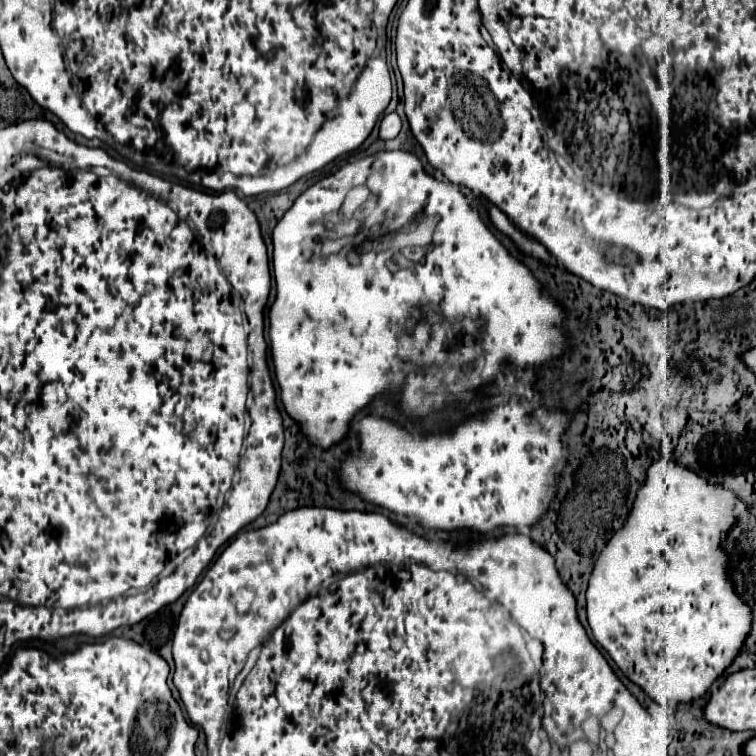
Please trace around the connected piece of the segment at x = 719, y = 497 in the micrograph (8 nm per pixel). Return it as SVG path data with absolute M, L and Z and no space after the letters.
M661 456L657 462L653 462L647 468L647 476L645 482L639 486L633 508L627 514L627 520L623 524L621 530L617 530L603 546L603 550L599 552L599 558L593 564L591 570L591 578L587 584L587 620L593 632L593 638L597 640L597 644L613 658L613 662L619 666L619 670L637 686L643 688L643 692L655 700L661 706L667 706L667 702L691 702L697 698L703 698L709 688L713 686L713 682L733 664L733 660L739 656L745 638L751 632L751 616L753 610L751 606L739 598L739 594L735 592L733 586L733 578L731 574L727 574L727 566L731 560L729 550L725 548L725 536L729 534L729 530L747 514L747 506L745 510L739 510L739 504L743 504L743 500L739 500L739 496L733 490L727 490L725 486L719 486L717 482L709 482L705 478L701 478L699 474L695 474L693 470L689 470L687 466L679 464L673 458Z

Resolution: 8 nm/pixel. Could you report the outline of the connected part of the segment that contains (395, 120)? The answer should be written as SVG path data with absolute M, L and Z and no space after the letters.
M391 112L387 114L383 120L381 120L381 126L379 126L379 138L381 140L391 140L399 134L401 130L401 118L397 116L397 112Z

